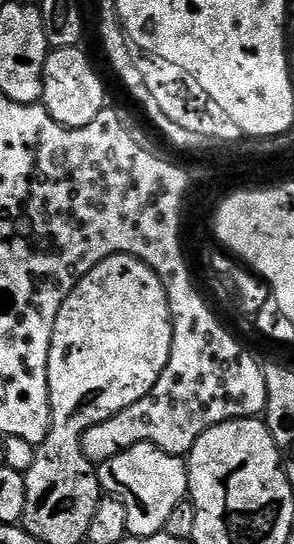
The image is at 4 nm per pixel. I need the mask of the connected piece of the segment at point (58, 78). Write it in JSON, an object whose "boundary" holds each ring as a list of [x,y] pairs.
{"boundary":[[[82,46],[57,47],[48,54],[43,70],[42,106],[46,107],[49,117],[63,127],[81,129],[89,125],[108,106],[107,91],[103,79],[95,72],[89,56]]]}

